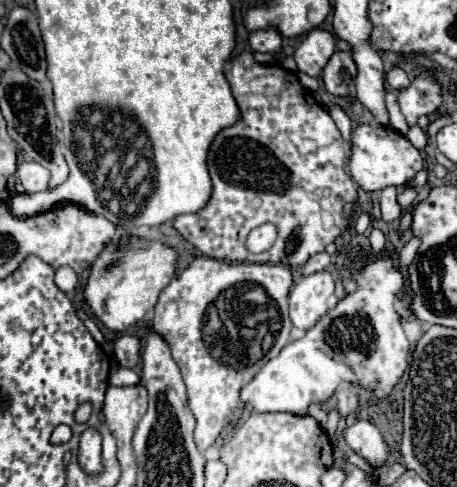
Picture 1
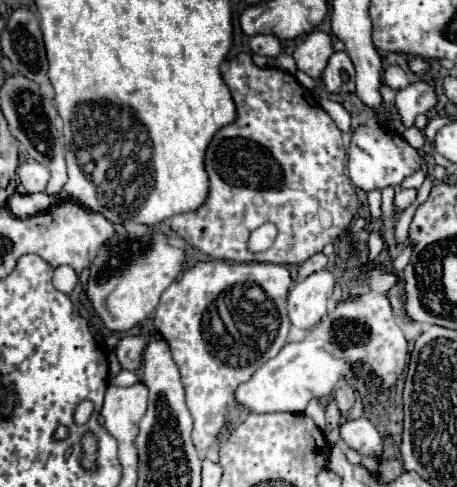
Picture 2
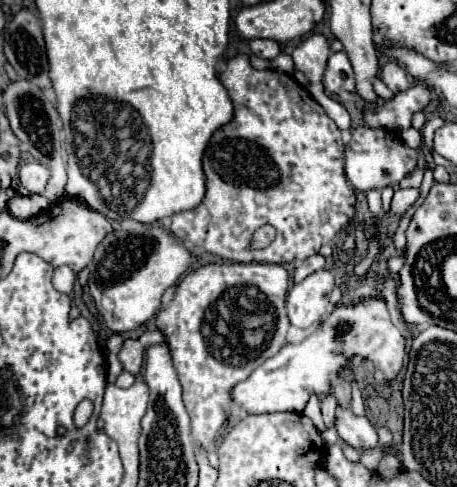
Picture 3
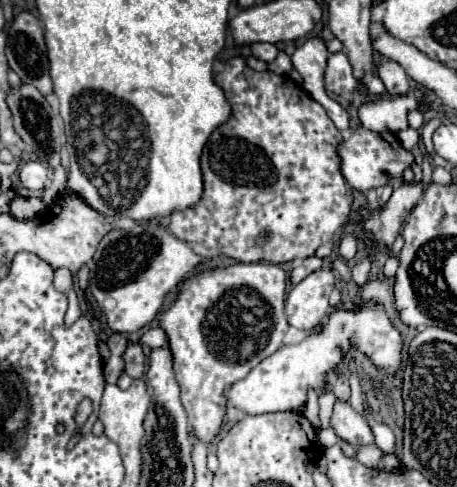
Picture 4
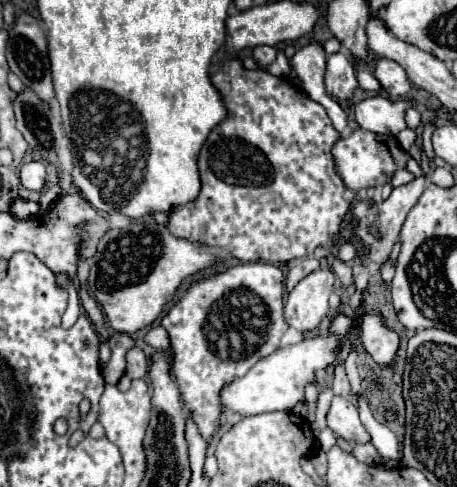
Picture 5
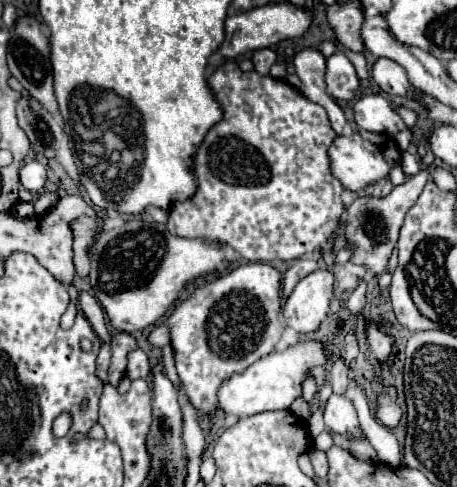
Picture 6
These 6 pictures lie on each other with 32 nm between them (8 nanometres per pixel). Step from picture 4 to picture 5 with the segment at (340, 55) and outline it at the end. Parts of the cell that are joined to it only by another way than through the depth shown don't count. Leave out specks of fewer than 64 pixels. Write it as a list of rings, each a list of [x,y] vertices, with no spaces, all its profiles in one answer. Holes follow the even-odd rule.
[[[342,52],[330,54],[328,68],[326,68],[326,92],[336,98],[344,98],[352,94],[356,86],[358,86],[358,80],[356,80],[352,62]]]

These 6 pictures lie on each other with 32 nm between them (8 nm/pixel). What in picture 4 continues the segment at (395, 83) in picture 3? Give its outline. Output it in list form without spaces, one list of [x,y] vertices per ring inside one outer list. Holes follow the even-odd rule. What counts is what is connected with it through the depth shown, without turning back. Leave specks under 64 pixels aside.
[[[386,60],[378,66],[378,76],[384,82],[386,90],[390,92],[390,96],[398,96],[398,94],[406,94],[410,90],[410,78],[404,72],[404,68],[398,62]]]

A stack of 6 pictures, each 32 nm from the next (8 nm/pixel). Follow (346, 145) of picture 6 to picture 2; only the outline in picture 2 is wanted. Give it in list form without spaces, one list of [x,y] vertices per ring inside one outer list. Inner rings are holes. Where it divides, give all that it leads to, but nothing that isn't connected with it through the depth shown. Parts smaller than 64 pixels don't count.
[[[358,126],[352,132],[350,152],[348,152],[348,176],[354,186],[362,188],[364,192],[382,190],[386,186],[400,186],[404,178],[412,176],[420,170],[420,154],[412,148],[398,132],[386,126]]]

